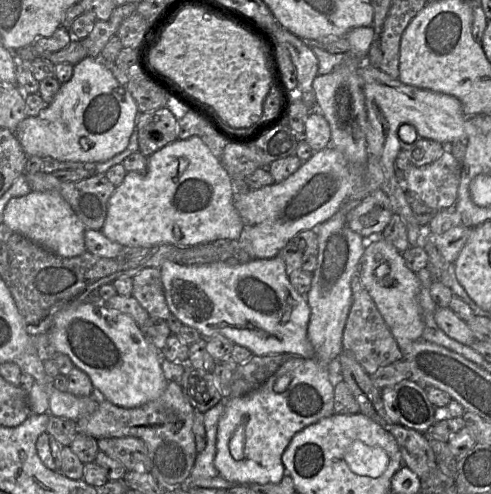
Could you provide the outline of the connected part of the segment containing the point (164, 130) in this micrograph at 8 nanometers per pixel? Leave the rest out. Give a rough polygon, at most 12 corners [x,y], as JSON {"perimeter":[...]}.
{"perimeter":[[167,107],[139,114],[139,152],[149,157],[177,140]]}

